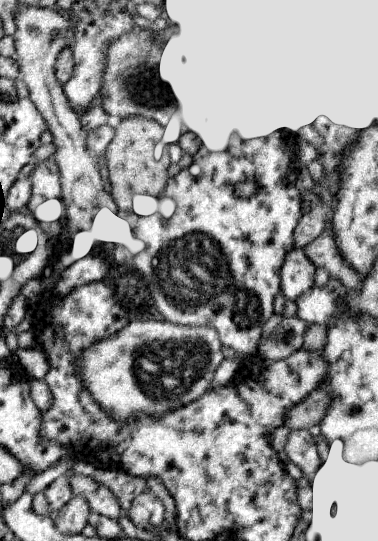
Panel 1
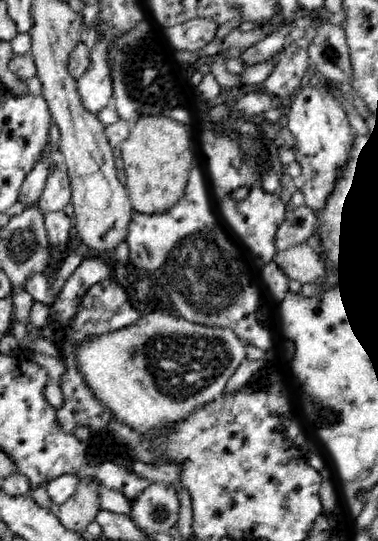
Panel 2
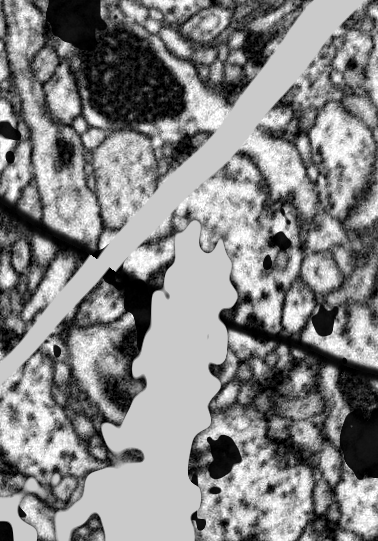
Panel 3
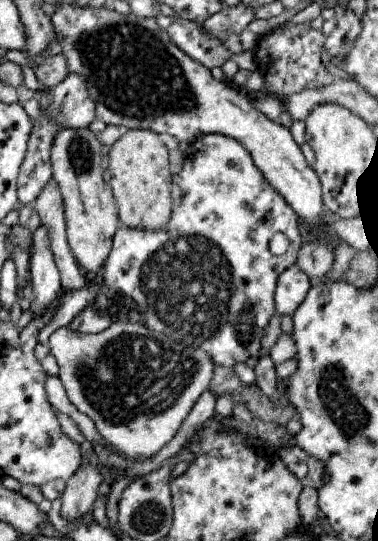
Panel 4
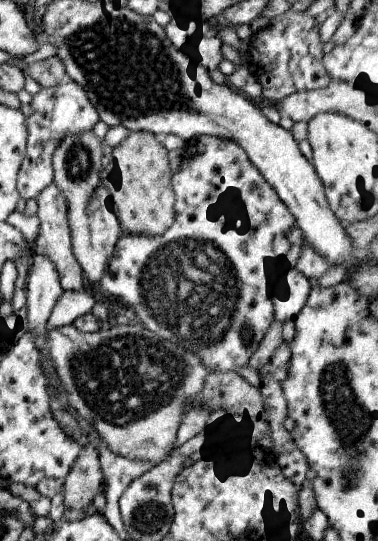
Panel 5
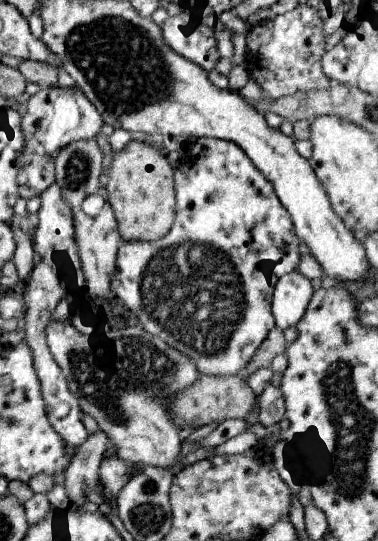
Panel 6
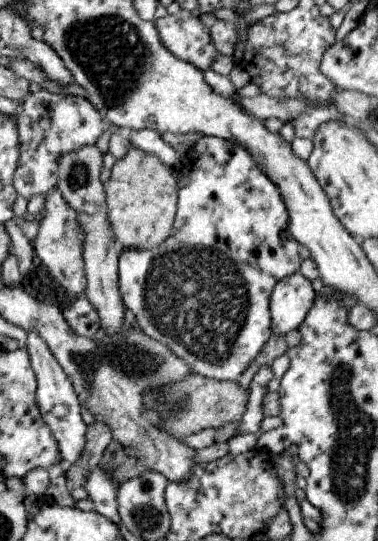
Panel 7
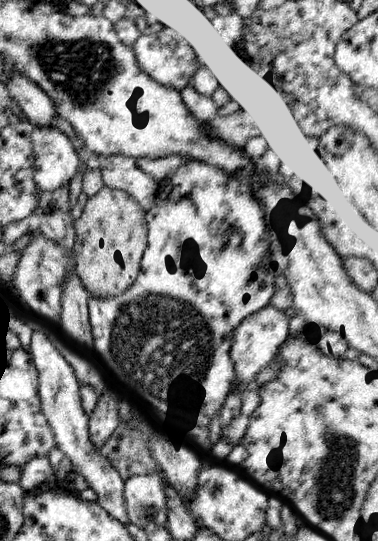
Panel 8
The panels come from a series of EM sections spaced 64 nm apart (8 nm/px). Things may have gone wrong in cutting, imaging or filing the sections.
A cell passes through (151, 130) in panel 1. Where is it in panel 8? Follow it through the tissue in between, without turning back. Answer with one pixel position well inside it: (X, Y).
(111, 238)

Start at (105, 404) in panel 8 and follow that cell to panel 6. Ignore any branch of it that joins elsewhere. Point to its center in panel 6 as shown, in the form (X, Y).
(84, 472)

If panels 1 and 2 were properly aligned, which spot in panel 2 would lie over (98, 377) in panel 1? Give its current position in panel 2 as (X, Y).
(112, 373)

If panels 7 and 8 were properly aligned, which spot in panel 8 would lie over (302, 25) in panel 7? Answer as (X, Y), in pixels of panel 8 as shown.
(314, 13)

